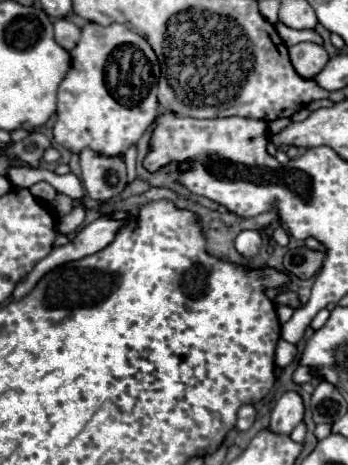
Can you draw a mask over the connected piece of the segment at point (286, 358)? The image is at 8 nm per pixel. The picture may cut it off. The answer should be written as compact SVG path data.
M280 340L278 346L276 346L276 364L284 368L284 366L292 364L292 360L296 358L296 354L298 354L298 350L296 350L294 344Z

